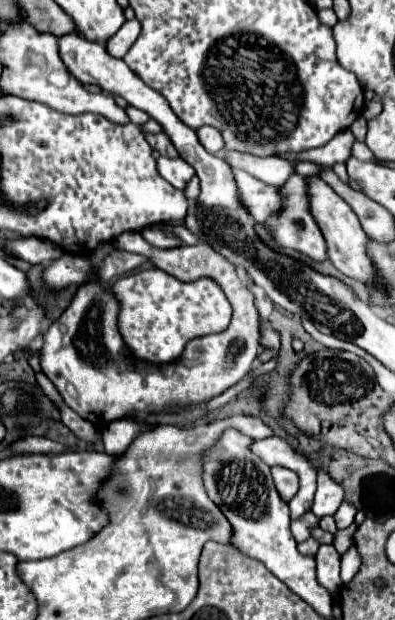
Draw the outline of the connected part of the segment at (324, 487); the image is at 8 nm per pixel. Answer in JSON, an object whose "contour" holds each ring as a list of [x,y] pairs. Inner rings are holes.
{"contour":[[[320,468],[318,470],[318,490],[316,490],[312,512],[318,518],[322,518],[324,514],[336,514],[342,500],[344,500],[344,488],[340,488],[340,484],[332,480],[332,476],[324,468]]]}

